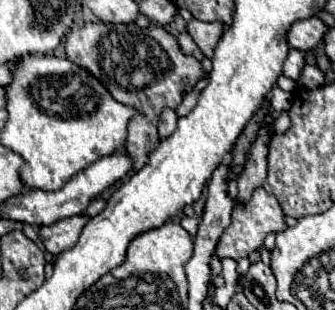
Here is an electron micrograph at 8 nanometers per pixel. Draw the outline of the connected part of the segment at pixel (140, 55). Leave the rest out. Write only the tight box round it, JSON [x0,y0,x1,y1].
[65,23,207,171]

